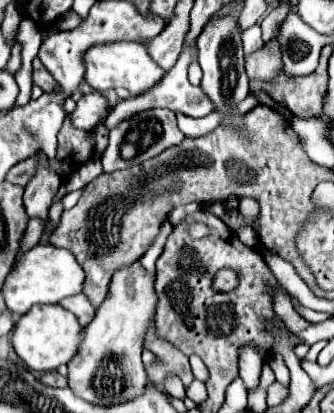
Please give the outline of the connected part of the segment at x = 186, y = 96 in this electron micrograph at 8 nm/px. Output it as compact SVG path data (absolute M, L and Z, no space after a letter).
M196 45L184 47L184 51L182 51L180 57L178 57L178 63L164 75L164 79L162 79L158 85L154 85L150 91L146 91L146 93L142 93L142 95L138 95L138 97L130 97L130 99L118 103L118 105L112 109L112 113L108 115L108 119L106 119L106 127L112 129L112 127L118 125L122 119L128 119L128 117L132 117L134 113L144 111L144 109L152 109L152 107L168 107L170 111L176 111L176 113L182 113L182 115L188 115L188 117L204 117L204 115L208 115L208 113L212 111L210 99L202 93L200 87L194 87L194 85L190 85L190 81L188 81L188 65L196 59L196 49L198 49Z

